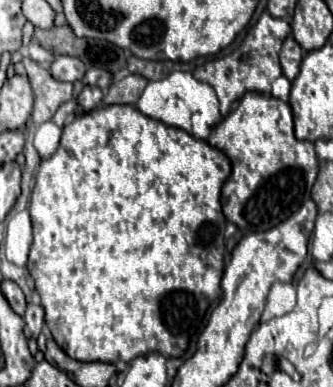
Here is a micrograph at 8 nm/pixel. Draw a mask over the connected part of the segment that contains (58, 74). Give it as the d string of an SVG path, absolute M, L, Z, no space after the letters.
M57 56L49 68L51 76L59 82L75 82L85 74L85 64L73 56Z

